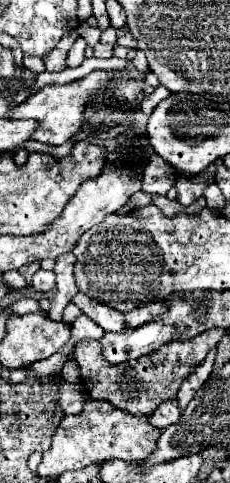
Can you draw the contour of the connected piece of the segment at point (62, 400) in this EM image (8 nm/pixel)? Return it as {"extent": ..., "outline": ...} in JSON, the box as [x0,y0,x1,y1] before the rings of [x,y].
{"extent":[58,382,86,414],"outline":[[[62,382],[60,384],[60,394],[58,394],[58,406],[66,412],[66,414],[78,414],[82,412],[84,400],[86,400],[86,390],[82,388],[82,384],[70,384],[70,382]]]}

